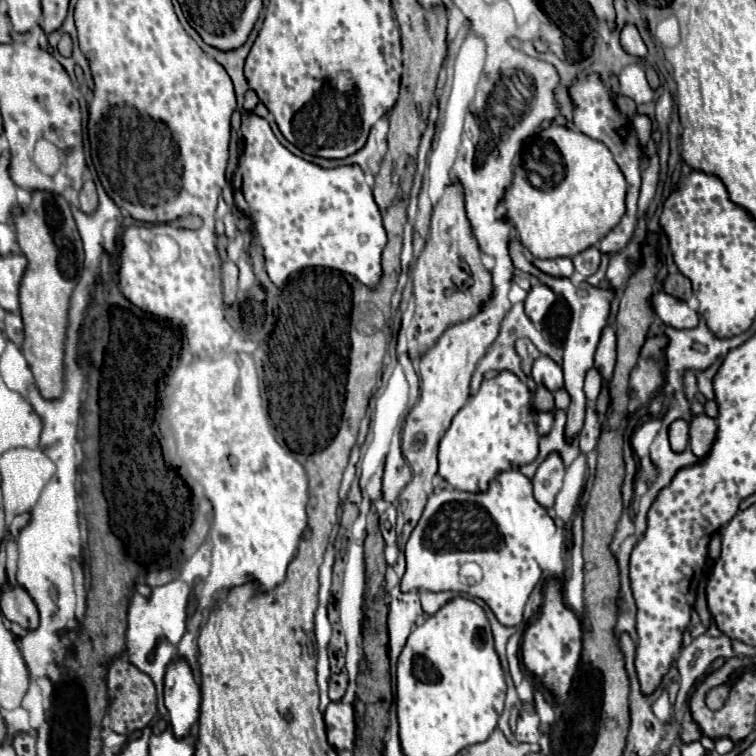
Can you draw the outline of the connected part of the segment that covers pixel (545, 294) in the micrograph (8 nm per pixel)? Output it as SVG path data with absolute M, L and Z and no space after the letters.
M540 283L528 291L528 297L524 301L524 311L532 323L542 323L554 301L556 293L548 285Z

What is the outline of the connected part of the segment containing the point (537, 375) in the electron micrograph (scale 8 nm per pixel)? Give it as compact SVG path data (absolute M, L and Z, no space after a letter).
M540 357L534 361L532 367L532 379L538 385L544 385L550 393L558 391L564 387L564 379L562 379L562 367L558 363L554 363L550 357Z

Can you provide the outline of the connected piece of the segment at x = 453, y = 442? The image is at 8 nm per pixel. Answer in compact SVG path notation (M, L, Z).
M502 371L494 379L484 379L478 393L468 399L468 403L458 411L452 419L452 425L440 439L438 451L438 475L458 491L470 493L484 493L488 483L500 473L508 469L520 469L528 465L538 455L538 431L536 431L536 411L532 407L532 395L528 387L510 371Z

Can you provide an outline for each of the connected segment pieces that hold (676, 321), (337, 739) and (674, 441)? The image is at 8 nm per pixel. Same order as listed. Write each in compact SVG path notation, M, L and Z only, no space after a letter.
M656 291L652 295L652 307L654 313L662 319L662 323L674 329L692 329L698 325L698 313L692 311L684 301L664 291Z
M342 701L328 703L324 711L324 721L328 729L328 741L338 749L352 749L354 747L354 707Z
M676 419L672 425L670 425L670 445L676 453L684 451L688 447L688 421L684 419Z

